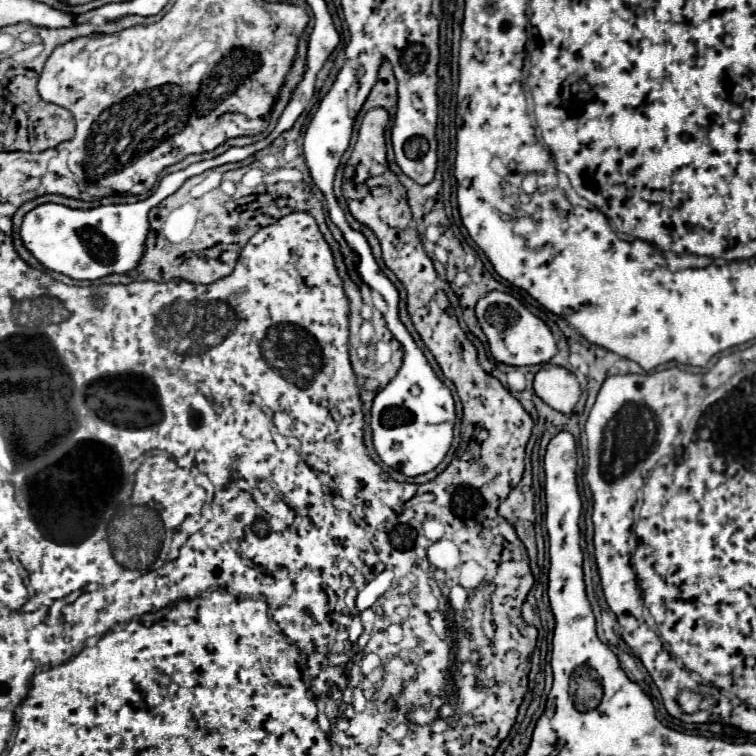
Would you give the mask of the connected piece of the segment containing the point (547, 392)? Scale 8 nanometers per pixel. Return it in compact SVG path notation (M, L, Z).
M562 366L542 368L534 378L534 392L550 408L570 414L580 398L580 384L576 376Z

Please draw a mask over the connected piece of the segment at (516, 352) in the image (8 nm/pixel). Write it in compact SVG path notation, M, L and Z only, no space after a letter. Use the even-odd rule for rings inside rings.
M488 292L484 298L480 298L476 304L476 318L488 338L490 352L496 362L508 366L546 364L556 354L556 340L550 328L506 292Z

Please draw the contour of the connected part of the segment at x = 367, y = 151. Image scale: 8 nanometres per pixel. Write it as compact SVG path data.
M384 108L368 110L362 120L362 126L358 130L358 142L348 160L348 164L356 168L354 178L358 182L366 182L368 178L380 176L388 170L386 142L384 142L386 122L388 112Z

